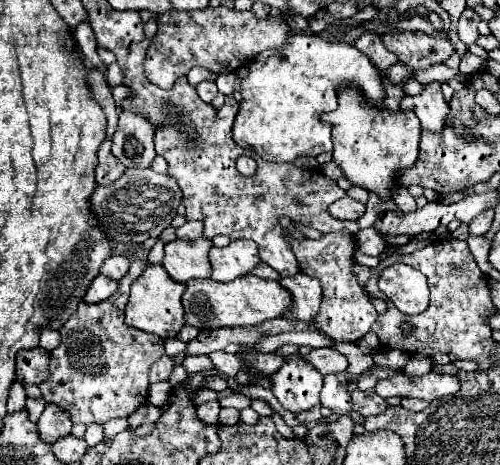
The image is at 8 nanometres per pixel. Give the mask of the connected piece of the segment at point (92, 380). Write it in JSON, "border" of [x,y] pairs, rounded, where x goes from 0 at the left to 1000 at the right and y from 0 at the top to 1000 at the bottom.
{"border":[[[266,559],[258,589],[238,602],[238,628],[226,641],[214,641],[198,654],[170,654],[162,649],[154,671],[134,688],[122,705],[122,740],[106,753],[98,774],[98,813],[78,830],[86,860],[94,869],[110,869],[122,882],[134,882],[146,912],[210,912],[226,899],[258,899],[282,869],[294,865],[298,852],[298,791],[310,774],[318,774],[330,757],[326,727],[310,727],[310,718],[294,718],[286,710],[270,710],[246,692],[246,662],[258,641],[262,606],[286,585],[294,559]]]}

